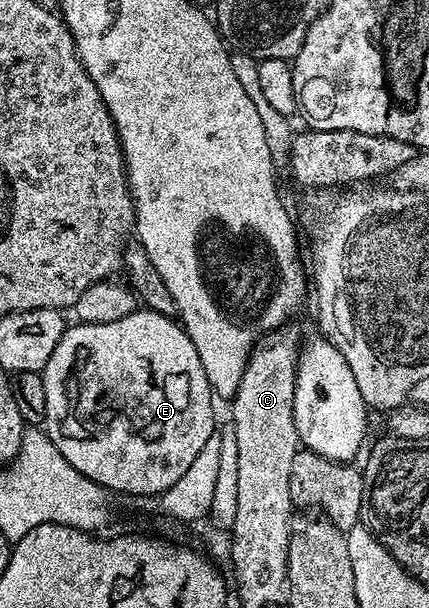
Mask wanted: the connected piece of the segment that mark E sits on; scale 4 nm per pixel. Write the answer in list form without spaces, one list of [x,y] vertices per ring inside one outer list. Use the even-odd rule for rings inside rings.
[[[136,310],[117,322],[101,322],[100,324],[72,323],[64,331],[63,337],[57,342],[53,354],[49,354],[49,362],[43,367],[41,373],[45,388],[45,431],[47,437],[61,450],[61,458],[73,466],[85,478],[97,482],[102,488],[108,488],[112,494],[124,492],[128,498],[137,496],[156,496],[158,492],[169,490],[185,470],[189,470],[193,458],[201,454],[201,446],[209,442],[209,438],[216,435],[215,404],[213,393],[209,386],[209,378],[205,378],[205,366],[201,366],[201,358],[197,358],[197,350],[188,338],[182,323],[176,322],[170,316],[162,316],[150,310]]]

